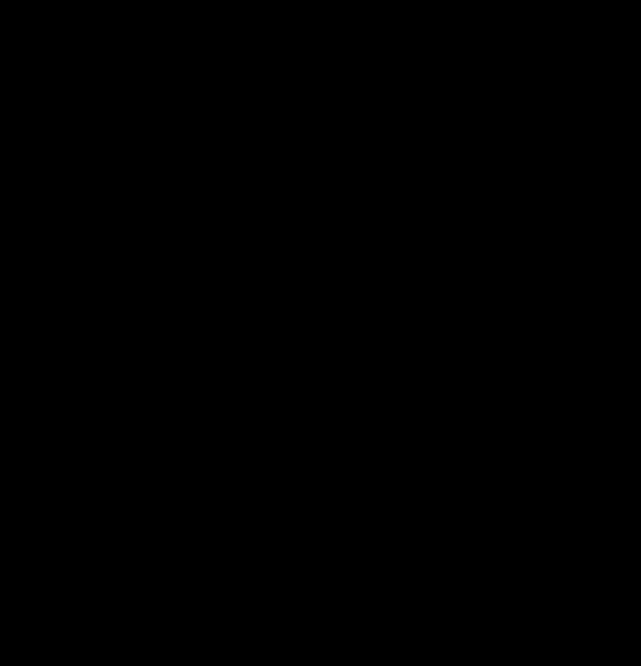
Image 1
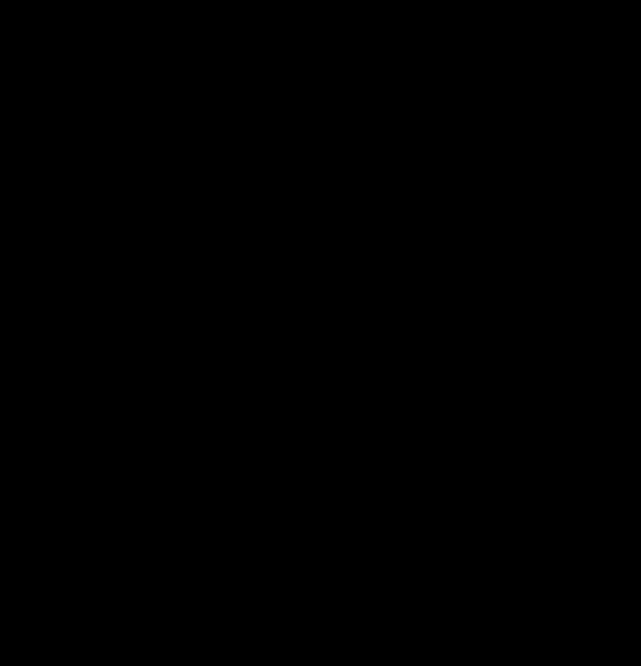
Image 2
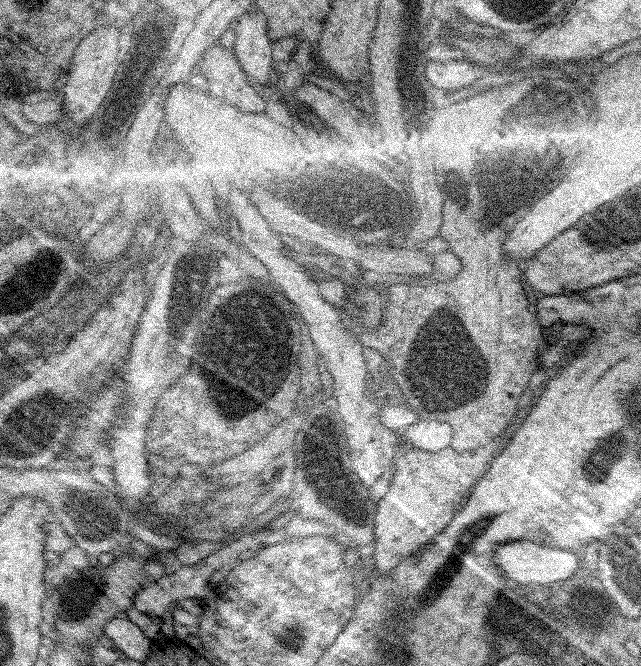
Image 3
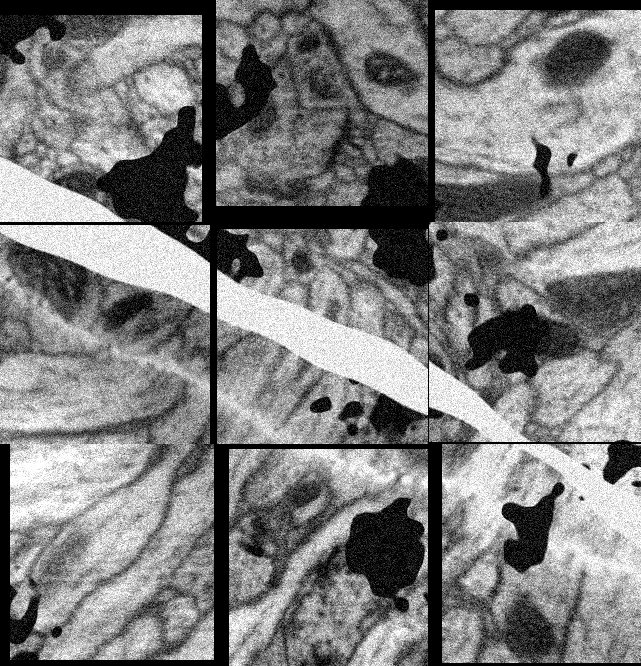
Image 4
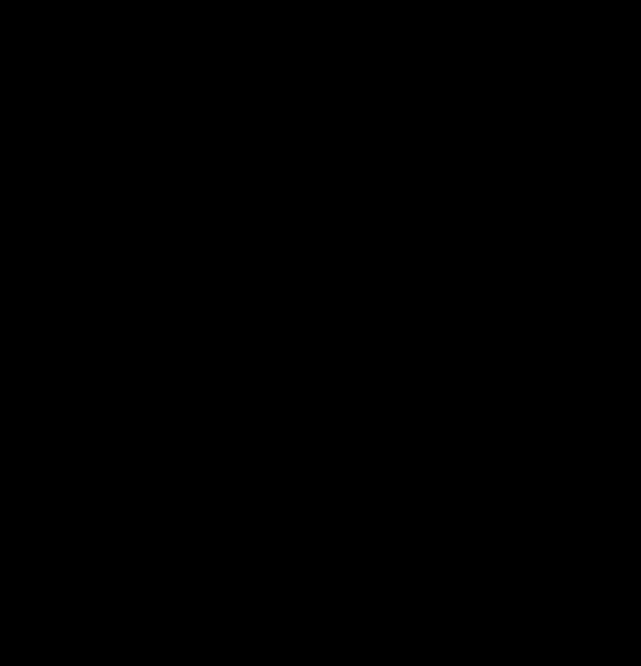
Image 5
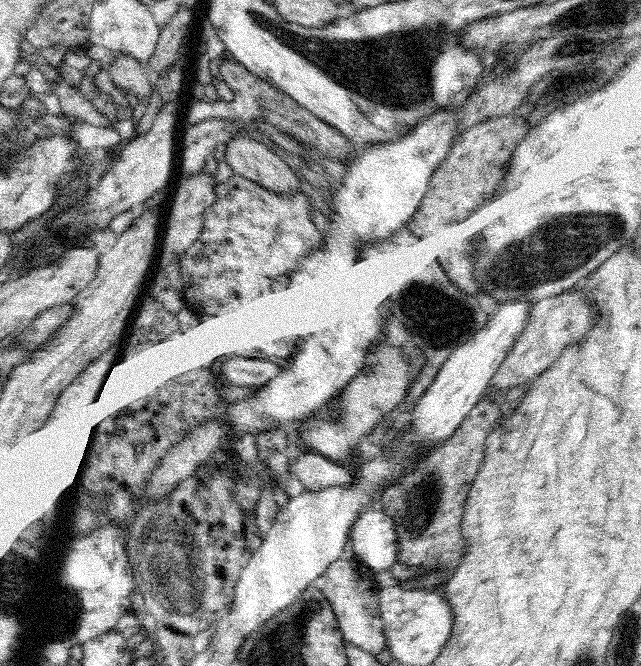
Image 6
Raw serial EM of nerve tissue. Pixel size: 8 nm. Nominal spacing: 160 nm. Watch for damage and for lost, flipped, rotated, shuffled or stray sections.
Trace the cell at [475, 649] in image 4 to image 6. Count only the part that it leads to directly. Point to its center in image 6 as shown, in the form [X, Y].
[294, 664]

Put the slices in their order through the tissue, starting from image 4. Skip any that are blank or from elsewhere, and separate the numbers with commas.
4, 6, 3

